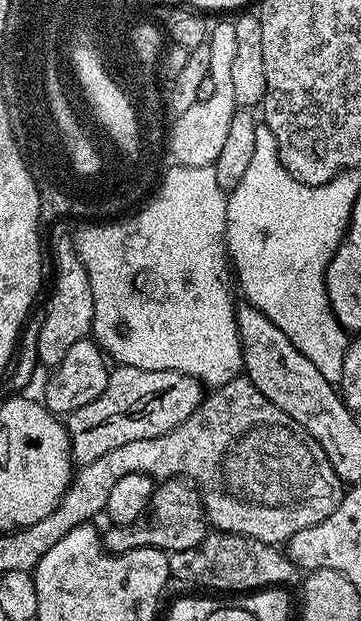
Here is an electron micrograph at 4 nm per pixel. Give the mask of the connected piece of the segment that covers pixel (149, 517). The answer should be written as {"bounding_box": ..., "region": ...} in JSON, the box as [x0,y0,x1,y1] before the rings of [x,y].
{"bounding_box":[101,479,208,554],"region":[[[166,479],[155,488],[148,507],[140,515],[140,519],[132,519],[132,523],[123,525],[111,524],[110,530],[101,534],[102,544],[108,553],[127,553],[137,549],[161,549],[167,554],[176,551],[188,551],[188,547],[196,547],[208,535],[206,512],[202,510],[202,498],[197,489],[185,479]]]}

